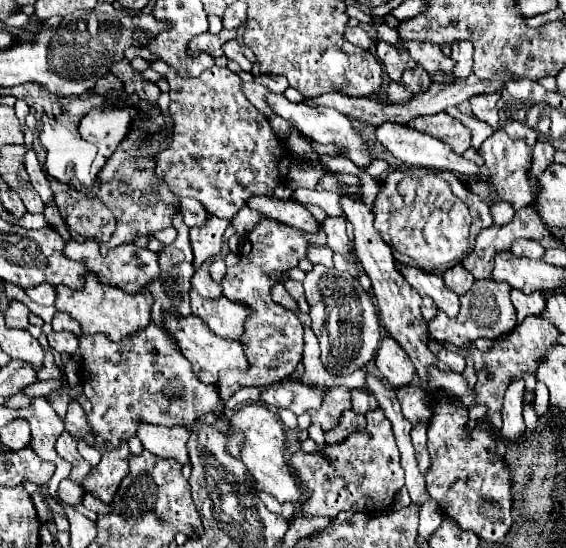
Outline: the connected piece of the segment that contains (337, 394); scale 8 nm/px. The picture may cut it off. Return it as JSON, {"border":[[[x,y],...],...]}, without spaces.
{"border":[[[345,386],[327,388],[323,396],[323,404],[317,412],[313,412],[313,422],[321,424],[323,430],[331,430],[339,426],[339,418],[343,416],[343,410],[351,408],[351,392]]]}

